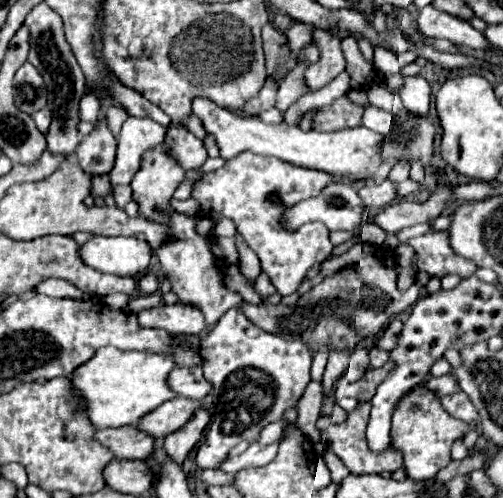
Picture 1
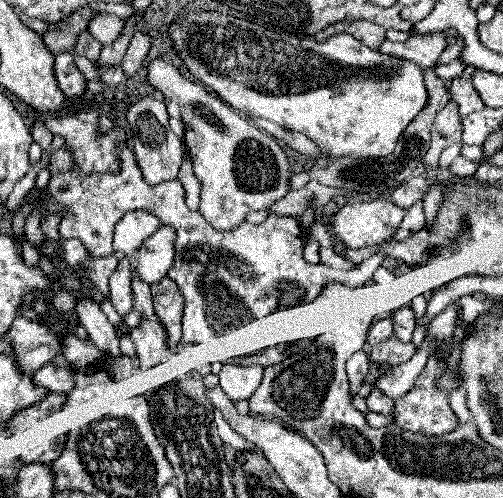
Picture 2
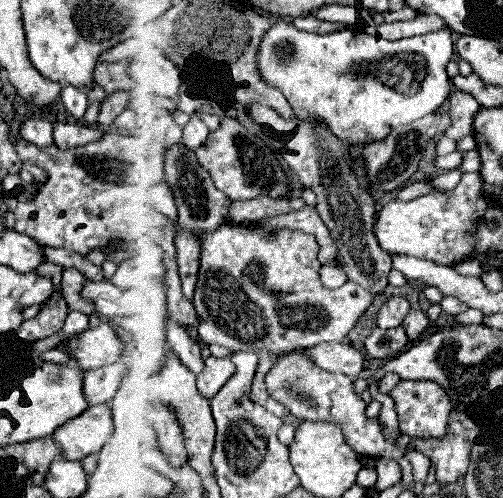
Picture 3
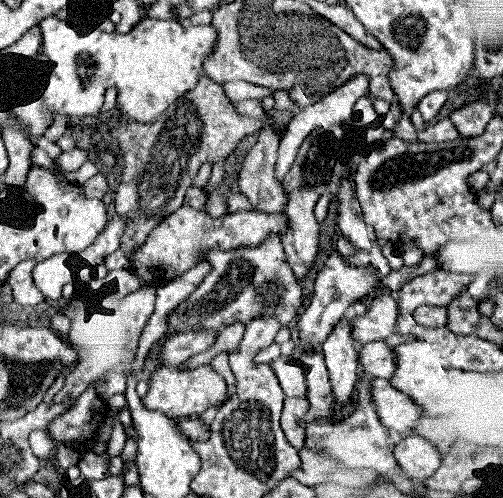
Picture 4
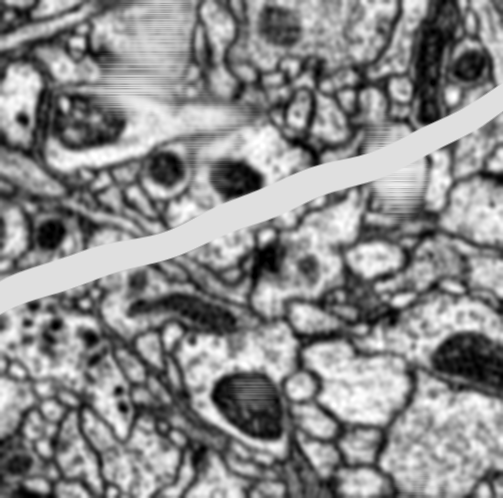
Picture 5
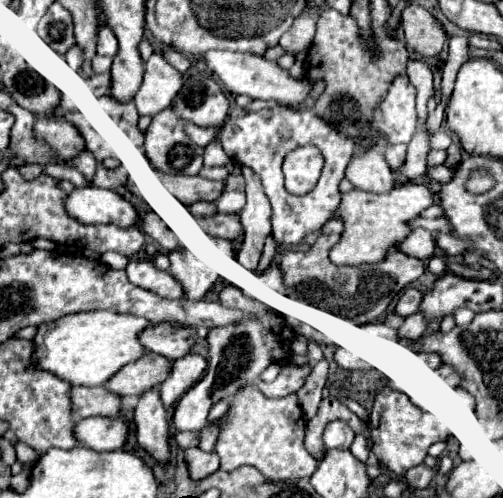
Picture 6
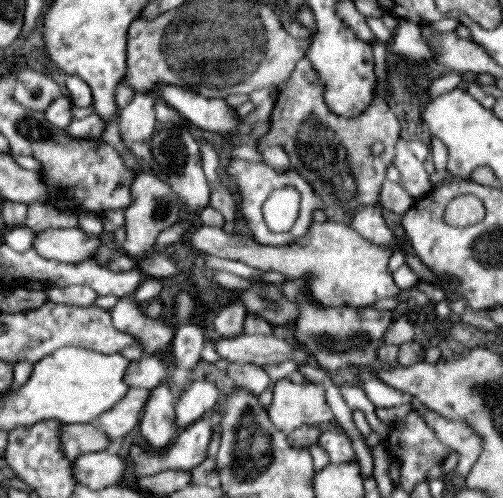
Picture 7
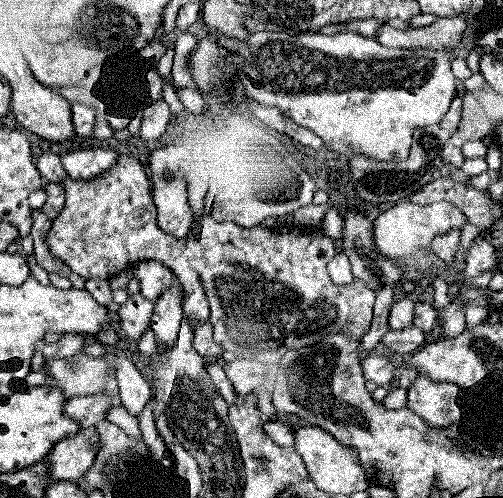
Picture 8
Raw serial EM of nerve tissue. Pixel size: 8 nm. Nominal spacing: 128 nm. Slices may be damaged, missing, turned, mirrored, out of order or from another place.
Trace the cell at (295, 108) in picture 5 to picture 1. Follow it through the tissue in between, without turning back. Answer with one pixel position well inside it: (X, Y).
(190, 151)

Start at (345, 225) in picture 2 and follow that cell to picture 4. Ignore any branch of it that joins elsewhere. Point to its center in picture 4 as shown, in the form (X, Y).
(66, 221)

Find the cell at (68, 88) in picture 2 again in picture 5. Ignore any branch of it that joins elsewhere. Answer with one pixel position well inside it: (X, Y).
(398, 89)

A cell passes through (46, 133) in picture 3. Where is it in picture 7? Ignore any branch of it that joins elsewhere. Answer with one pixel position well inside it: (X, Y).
(36, 90)

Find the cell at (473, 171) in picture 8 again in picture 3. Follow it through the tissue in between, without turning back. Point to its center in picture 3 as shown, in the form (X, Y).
(452, 161)

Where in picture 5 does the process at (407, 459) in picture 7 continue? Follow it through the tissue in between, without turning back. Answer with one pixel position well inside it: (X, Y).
(75, 459)

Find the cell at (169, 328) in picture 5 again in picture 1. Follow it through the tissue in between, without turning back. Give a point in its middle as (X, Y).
(319, 365)

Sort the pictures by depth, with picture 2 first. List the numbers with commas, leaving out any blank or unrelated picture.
2, 8, 3, 4, 7, 6, 1, 5

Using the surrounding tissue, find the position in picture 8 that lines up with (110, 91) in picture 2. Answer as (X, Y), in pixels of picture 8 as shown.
(126, 137)

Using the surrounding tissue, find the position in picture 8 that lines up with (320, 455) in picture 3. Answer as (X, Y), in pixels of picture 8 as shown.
(337, 461)

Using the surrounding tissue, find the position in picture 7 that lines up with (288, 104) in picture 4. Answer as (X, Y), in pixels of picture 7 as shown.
(209, 117)

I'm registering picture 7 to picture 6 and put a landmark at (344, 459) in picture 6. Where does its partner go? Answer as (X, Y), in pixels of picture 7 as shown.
(357, 482)

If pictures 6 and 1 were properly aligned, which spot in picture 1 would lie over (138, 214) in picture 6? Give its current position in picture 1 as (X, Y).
(134, 259)

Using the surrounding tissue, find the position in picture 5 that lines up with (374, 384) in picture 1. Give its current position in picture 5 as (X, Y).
(137, 407)

